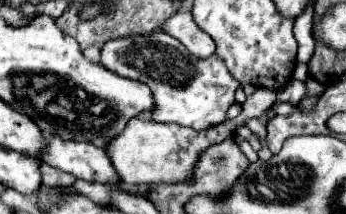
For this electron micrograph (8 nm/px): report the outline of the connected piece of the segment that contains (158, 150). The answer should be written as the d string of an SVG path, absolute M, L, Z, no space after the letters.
M258 87L256 93L246 99L246 103L242 105L242 113L236 119L224 121L218 127L210 127L210 131L194 131L192 127L182 127L176 123L156 123L144 117L134 117L126 123L124 131L106 145L104 151L112 167L116 169L120 181L126 187L148 185L148 183L180 183L190 179L198 155L208 145L220 143L228 135L234 135L238 125L242 125L250 117L260 117L264 109L274 105L274 101L276 101L276 91Z

